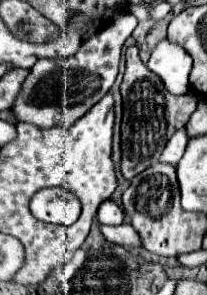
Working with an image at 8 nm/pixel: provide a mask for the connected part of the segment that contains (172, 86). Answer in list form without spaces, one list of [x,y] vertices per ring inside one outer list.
[[[163,39],[151,53],[147,63],[149,71],[161,77],[165,89],[171,95],[187,95],[189,93],[189,71],[191,71],[191,57],[179,45],[169,43]]]

